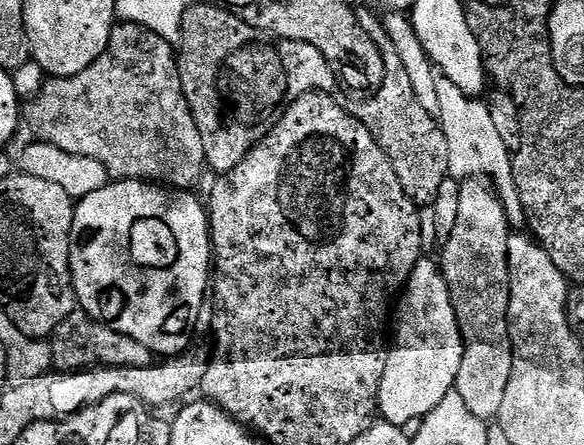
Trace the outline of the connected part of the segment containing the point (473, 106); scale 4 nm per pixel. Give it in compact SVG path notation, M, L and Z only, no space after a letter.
M436 73L435 79L441 107L441 112L437 117L445 132L445 144L449 144L448 175L456 180L466 180L476 176L488 179L501 200L503 211L507 213L508 223L515 228L522 227L525 219L521 196L517 192L517 184L511 167L513 154L505 148L505 143L497 133L487 102L461 92L461 88L453 84L453 80L449 80L441 73Z

